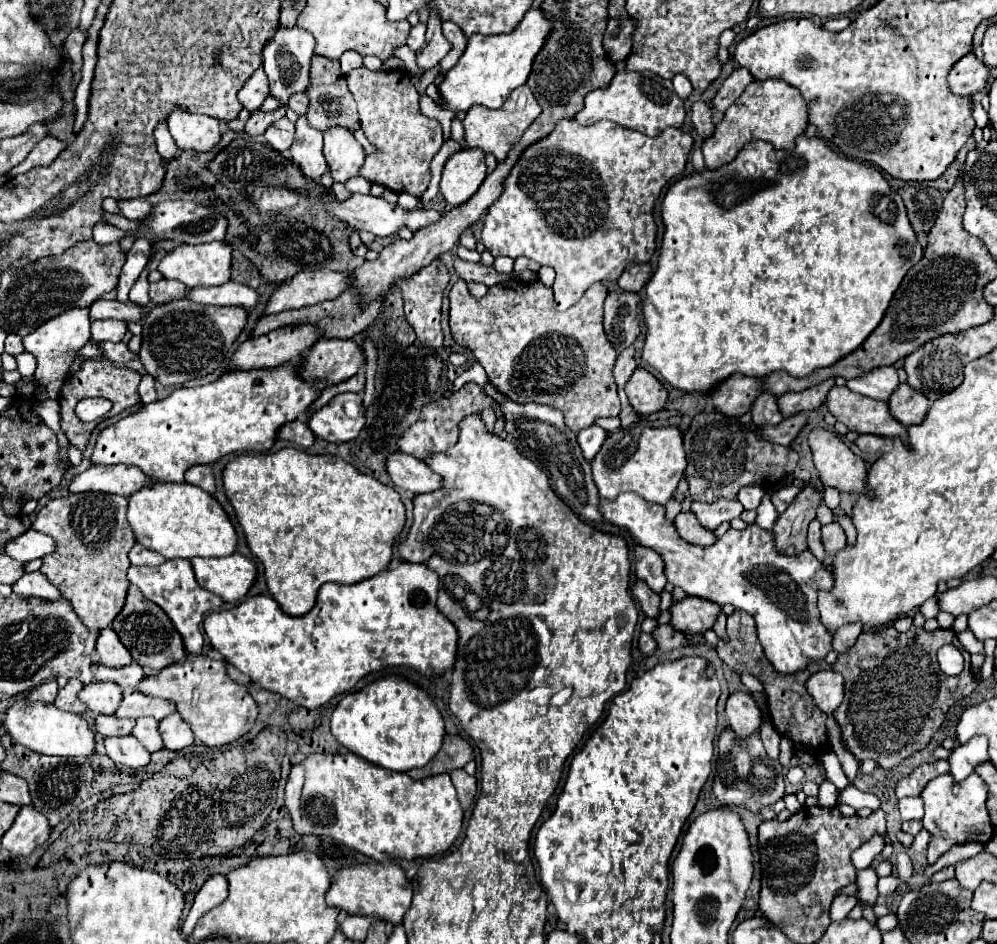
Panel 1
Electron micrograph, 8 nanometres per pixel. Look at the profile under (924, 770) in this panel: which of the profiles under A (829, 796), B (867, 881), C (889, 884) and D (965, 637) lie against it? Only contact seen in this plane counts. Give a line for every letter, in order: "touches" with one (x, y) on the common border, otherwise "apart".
A: apart
B: apart
C: apart
D: apart

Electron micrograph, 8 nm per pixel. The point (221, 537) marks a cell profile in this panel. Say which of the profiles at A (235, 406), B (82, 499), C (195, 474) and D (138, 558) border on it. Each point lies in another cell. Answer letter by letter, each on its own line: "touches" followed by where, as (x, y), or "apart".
A: touches (169, 482)
B: touches (128, 520)
C: touches (198, 487)
D: touches (151, 549)

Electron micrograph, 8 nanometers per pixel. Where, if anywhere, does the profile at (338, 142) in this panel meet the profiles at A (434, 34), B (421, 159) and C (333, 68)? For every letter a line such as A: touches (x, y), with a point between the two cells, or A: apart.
A: apart
B: touches (362, 164)
C: touches (340, 127)

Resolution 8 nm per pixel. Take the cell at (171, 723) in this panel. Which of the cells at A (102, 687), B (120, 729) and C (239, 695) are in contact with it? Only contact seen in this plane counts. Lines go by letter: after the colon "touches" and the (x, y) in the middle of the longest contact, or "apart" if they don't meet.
A: apart
B: apart
C: touches (188, 725)

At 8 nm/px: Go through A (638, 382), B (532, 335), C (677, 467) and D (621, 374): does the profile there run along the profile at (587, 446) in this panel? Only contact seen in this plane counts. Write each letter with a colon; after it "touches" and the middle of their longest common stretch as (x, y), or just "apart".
A: apart
B: touches (585, 427)
C: touches (600, 448)
D: apart

